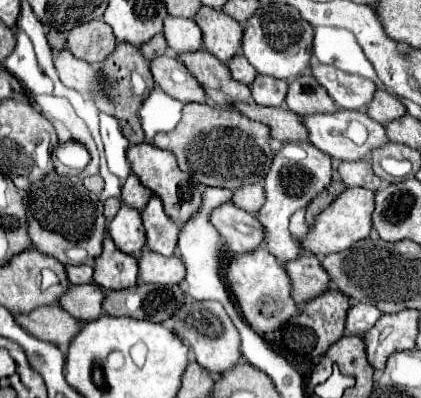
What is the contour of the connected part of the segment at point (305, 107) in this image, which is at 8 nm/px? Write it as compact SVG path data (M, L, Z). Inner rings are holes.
M310 73L298 75L288 81L288 95L286 95L288 109L294 111L296 115L318 115L318 113L332 113L338 111L336 103L332 103L328 91L312 79Z

